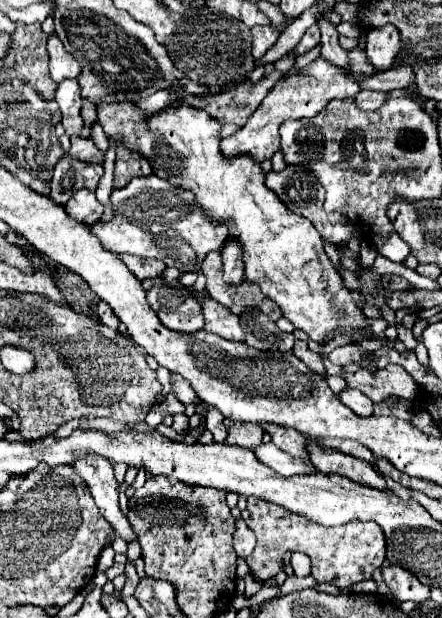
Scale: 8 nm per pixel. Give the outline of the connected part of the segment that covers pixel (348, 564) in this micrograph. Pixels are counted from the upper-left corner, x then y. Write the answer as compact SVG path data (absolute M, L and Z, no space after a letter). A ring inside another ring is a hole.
M248 498L248 510L250 510L250 518L246 520L246 524L256 534L258 544L254 552L246 558L246 564L250 566L250 572L258 580L268 580L274 578L278 572L282 572L286 552L306 554L312 560L310 576L316 582L328 582L338 588L346 588L356 582L370 580L372 572L380 568L386 558L386 540L378 524L354 520L338 528L326 528L298 514L292 514L286 508L256 498Z

